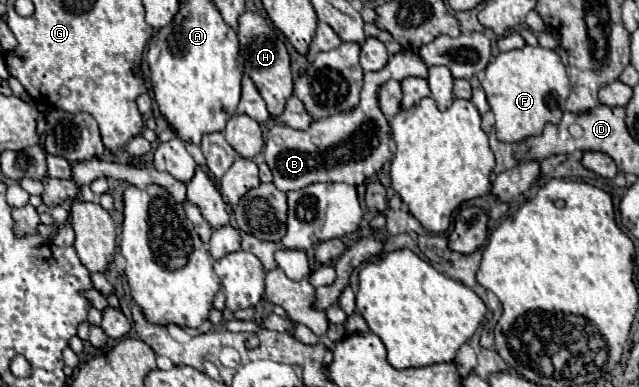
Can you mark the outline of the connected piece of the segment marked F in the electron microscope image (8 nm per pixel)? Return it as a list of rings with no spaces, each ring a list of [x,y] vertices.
[[[524,45],[522,49],[512,49],[508,53],[498,53],[494,59],[490,59],[488,67],[482,75],[482,89],[486,91],[488,105],[494,111],[496,117],[496,137],[504,143],[516,143],[524,141],[528,137],[542,135],[546,123],[560,123],[564,111],[566,111],[566,99],[570,95],[570,83],[564,69],[564,63],[560,61],[558,53],[552,49],[544,49],[540,45]]]

